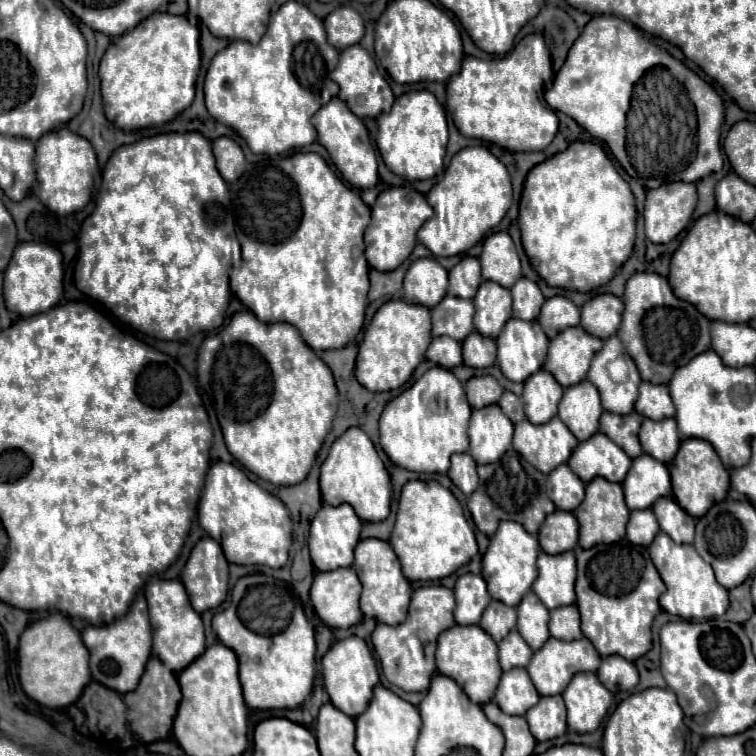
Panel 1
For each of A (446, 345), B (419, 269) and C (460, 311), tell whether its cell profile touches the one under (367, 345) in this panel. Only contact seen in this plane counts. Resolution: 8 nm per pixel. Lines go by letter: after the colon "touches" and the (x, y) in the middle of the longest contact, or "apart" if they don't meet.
A: touches (427, 348)
B: touches (414, 303)
C: touches (430, 323)

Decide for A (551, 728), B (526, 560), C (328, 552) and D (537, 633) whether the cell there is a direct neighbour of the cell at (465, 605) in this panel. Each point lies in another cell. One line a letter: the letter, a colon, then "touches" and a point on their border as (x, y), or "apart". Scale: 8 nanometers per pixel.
A: apart
B: touches (486, 586)
C: apart
D: apart

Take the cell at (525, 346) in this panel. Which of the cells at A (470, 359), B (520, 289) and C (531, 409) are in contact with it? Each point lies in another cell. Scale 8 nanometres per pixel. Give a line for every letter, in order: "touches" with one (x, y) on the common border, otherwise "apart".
A: touches (496, 350)
B: touches (524, 320)
C: touches (532, 374)

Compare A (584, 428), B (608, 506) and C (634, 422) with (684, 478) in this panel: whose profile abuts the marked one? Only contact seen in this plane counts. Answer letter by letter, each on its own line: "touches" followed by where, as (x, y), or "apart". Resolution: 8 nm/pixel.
A: apart
B: apart
C: apart

